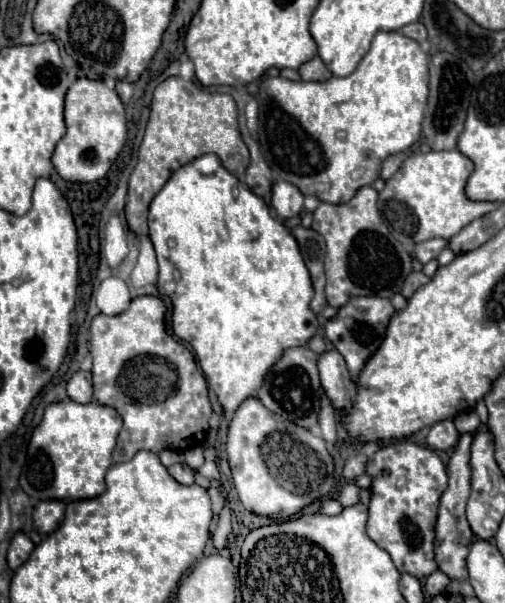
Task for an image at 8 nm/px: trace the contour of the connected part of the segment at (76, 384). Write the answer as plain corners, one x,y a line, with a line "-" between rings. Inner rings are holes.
78,371
74,377
68,381
68,397
78,403
90,403
94,401
94,391
92,391
92,373
90,371

